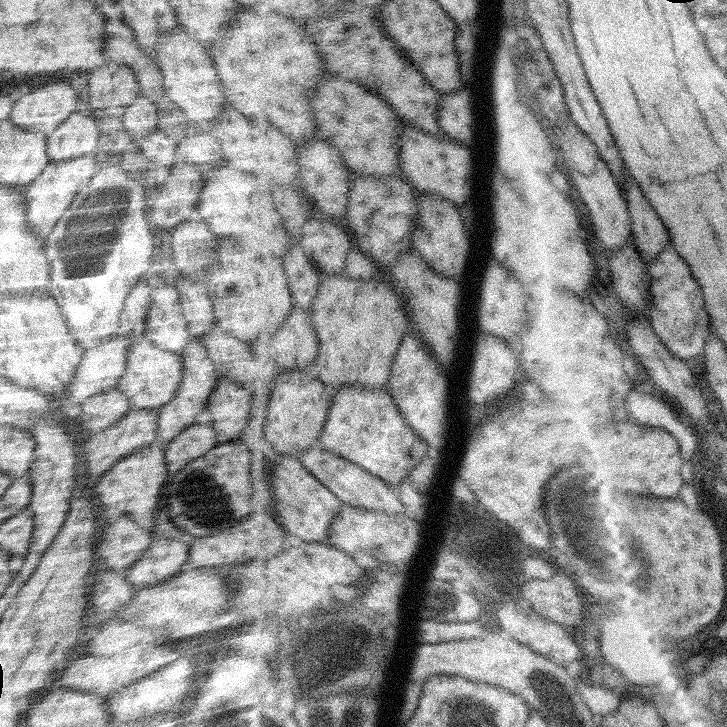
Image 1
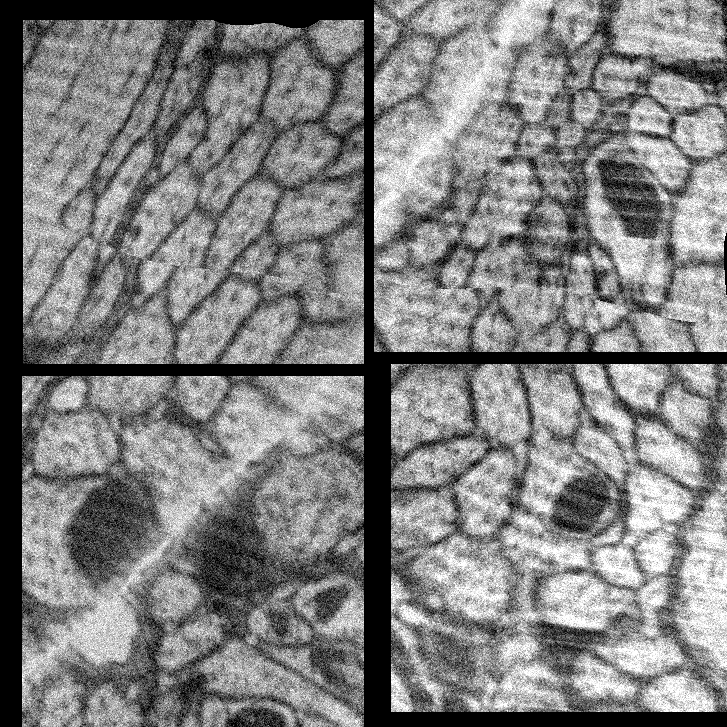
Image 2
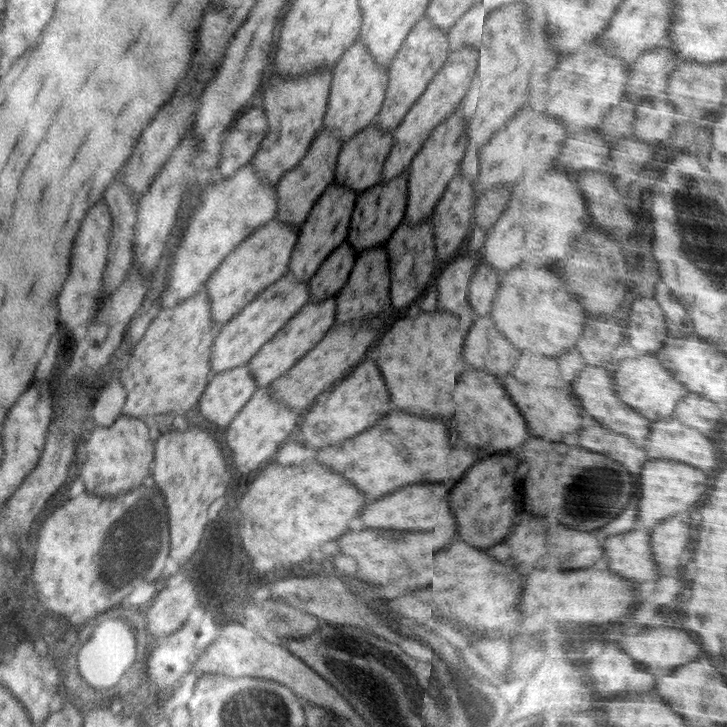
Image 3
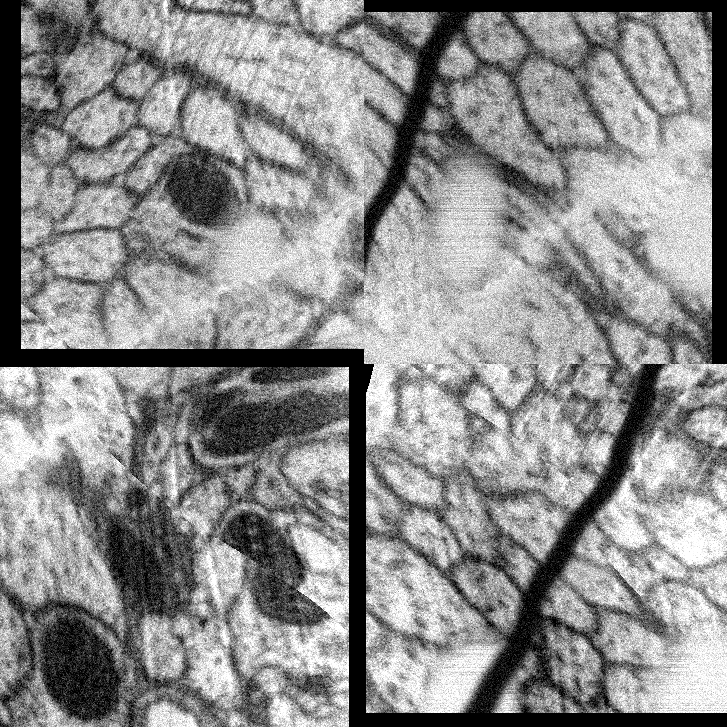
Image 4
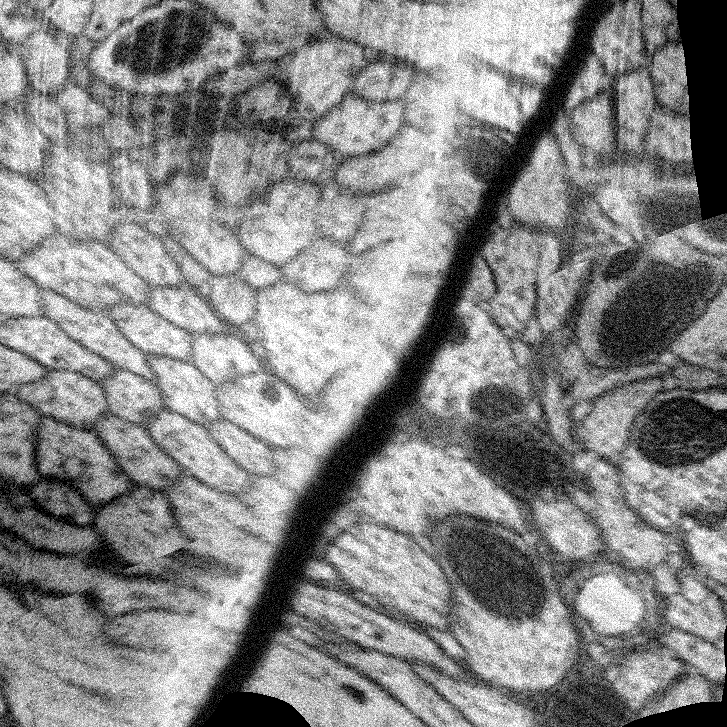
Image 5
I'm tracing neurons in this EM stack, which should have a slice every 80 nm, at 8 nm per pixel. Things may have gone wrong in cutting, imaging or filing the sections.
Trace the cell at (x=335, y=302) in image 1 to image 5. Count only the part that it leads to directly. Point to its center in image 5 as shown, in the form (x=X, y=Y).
(x=301, y=338)

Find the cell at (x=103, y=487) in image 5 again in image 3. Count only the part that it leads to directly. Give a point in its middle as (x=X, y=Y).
(x=297, y=109)

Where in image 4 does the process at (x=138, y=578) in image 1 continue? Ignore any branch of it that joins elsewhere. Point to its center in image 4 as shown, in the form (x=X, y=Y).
(x=271, y=182)

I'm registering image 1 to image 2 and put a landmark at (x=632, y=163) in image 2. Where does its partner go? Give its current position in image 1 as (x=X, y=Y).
(x=94, y=190)

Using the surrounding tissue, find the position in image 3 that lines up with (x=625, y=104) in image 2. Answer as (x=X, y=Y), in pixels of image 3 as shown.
(x=711, y=117)

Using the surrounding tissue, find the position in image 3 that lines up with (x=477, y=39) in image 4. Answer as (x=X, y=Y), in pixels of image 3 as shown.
(x=288, y=186)

